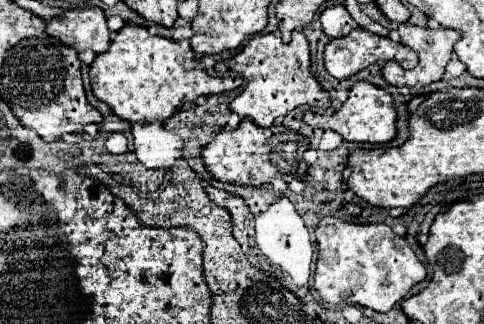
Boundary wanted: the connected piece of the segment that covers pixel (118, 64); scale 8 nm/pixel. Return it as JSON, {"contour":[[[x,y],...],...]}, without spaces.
{"contour":[[[127,23],[121,31],[115,33],[109,51],[105,55],[97,55],[91,69],[89,79],[93,87],[93,95],[107,103],[111,111],[129,123],[153,123],[165,121],[179,111],[185,101],[197,101],[199,97],[219,95],[225,91],[233,91],[243,85],[241,77],[211,77],[207,75],[197,61],[197,69],[191,61],[193,51],[189,41],[171,41],[159,35],[149,35],[145,27],[137,27]]]}

